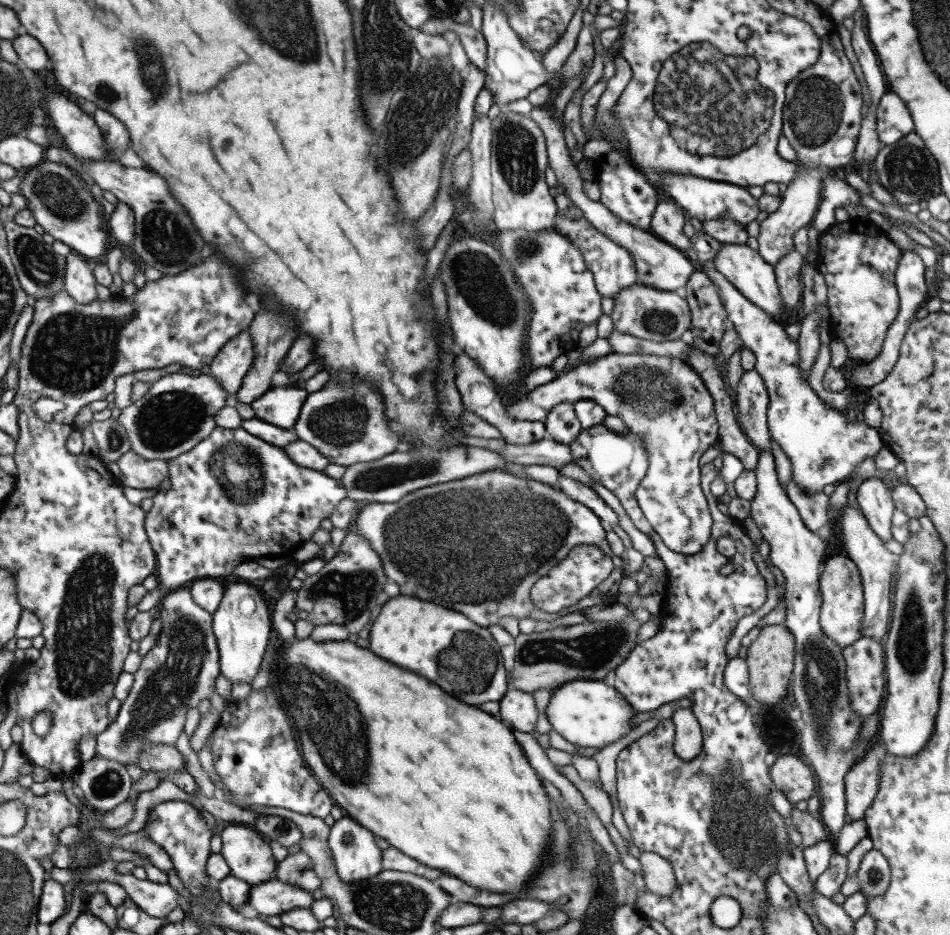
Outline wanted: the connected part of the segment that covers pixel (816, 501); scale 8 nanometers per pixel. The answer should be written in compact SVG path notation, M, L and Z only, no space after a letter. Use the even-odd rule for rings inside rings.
M792 478L785 484L786 495L789 502L795 505L799 518L801 518L805 528L809 532L816 533L818 529L827 523L827 503L828 496L823 492L817 494L805 494L801 492Z

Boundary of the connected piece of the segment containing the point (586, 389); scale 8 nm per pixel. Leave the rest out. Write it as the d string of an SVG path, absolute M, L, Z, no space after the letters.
M607 353L599 358L589 358L573 366L565 374L536 386L533 390L526 392L520 400L517 399L505 407L505 411L513 419L543 421L551 407L559 404L559 401L595 402L609 416L618 416L631 434L641 436L648 465L646 473L634 492L638 507L668 550L686 556L701 552L711 536L712 518L700 488L698 460L711 444L718 442L718 424L711 395L691 366L677 358L665 356Z

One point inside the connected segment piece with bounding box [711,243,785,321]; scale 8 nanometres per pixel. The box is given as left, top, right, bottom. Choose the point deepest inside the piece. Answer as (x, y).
(742, 267)

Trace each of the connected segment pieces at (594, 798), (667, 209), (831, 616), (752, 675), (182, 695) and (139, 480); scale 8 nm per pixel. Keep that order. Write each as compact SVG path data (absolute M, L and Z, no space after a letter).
M572 765L561 766L559 770L560 774L568 779L577 791L581 793L581 797L583 797L585 803L593 809L601 825L606 828L611 823L612 807L609 796L601 790L599 779L596 778L591 781L582 780Z
M657 202L651 216L649 232L661 241L685 252L691 248L689 238L683 233L684 211L668 202Z
M841 555L826 556L821 568L818 577L821 596L818 624L823 634L842 649L861 637L864 599L859 572L849 558Z
M769 625L760 629L759 634L746 647L745 663L751 697L761 704L779 701L789 690L793 668L794 640L785 625Z
M180 587L165 594L159 610L161 630L156 635L155 643L142 656L137 670L133 673L133 683L129 695L119 705L115 719L95 735L95 755L113 759L115 762L137 764L139 751L145 745L173 745L183 730L185 714L188 708L197 708L197 703L208 700L214 691L215 678L219 674L219 655L215 635L212 633L212 615L193 602L187 587Z
M129 450L119 456L116 462L121 474L121 479L117 479L121 487L147 490L156 488L164 478L169 478L166 460L141 458Z

